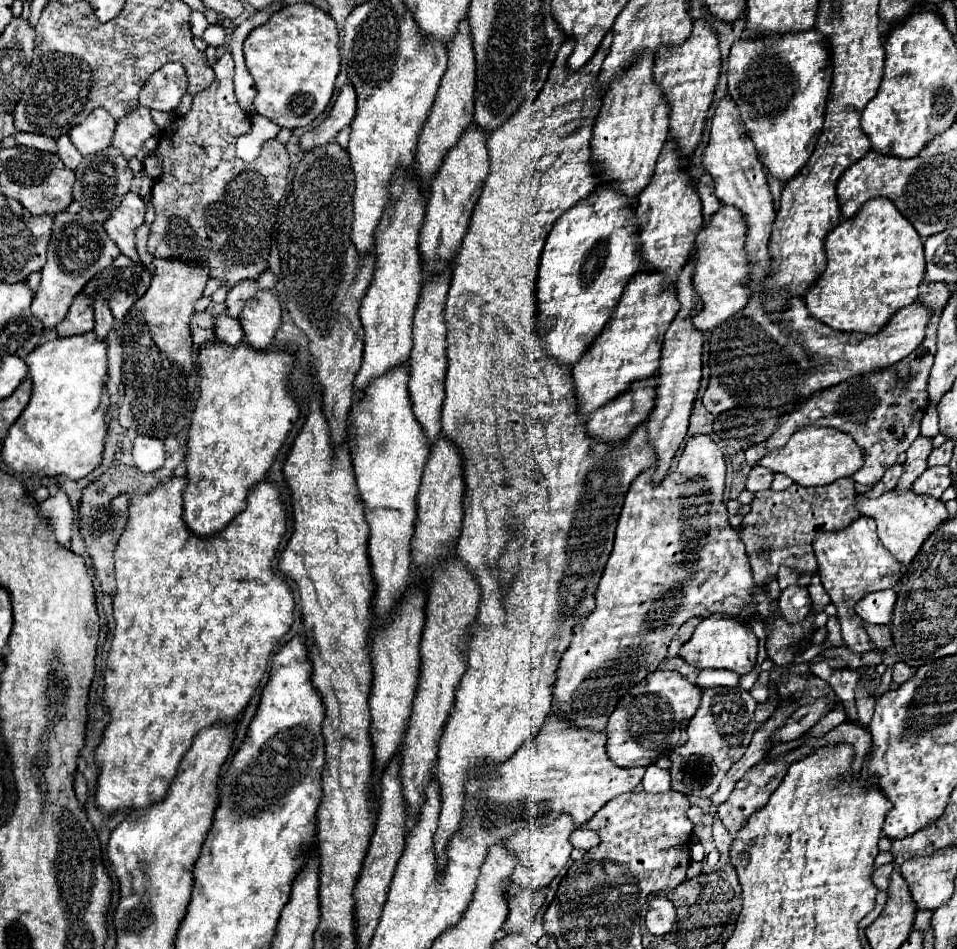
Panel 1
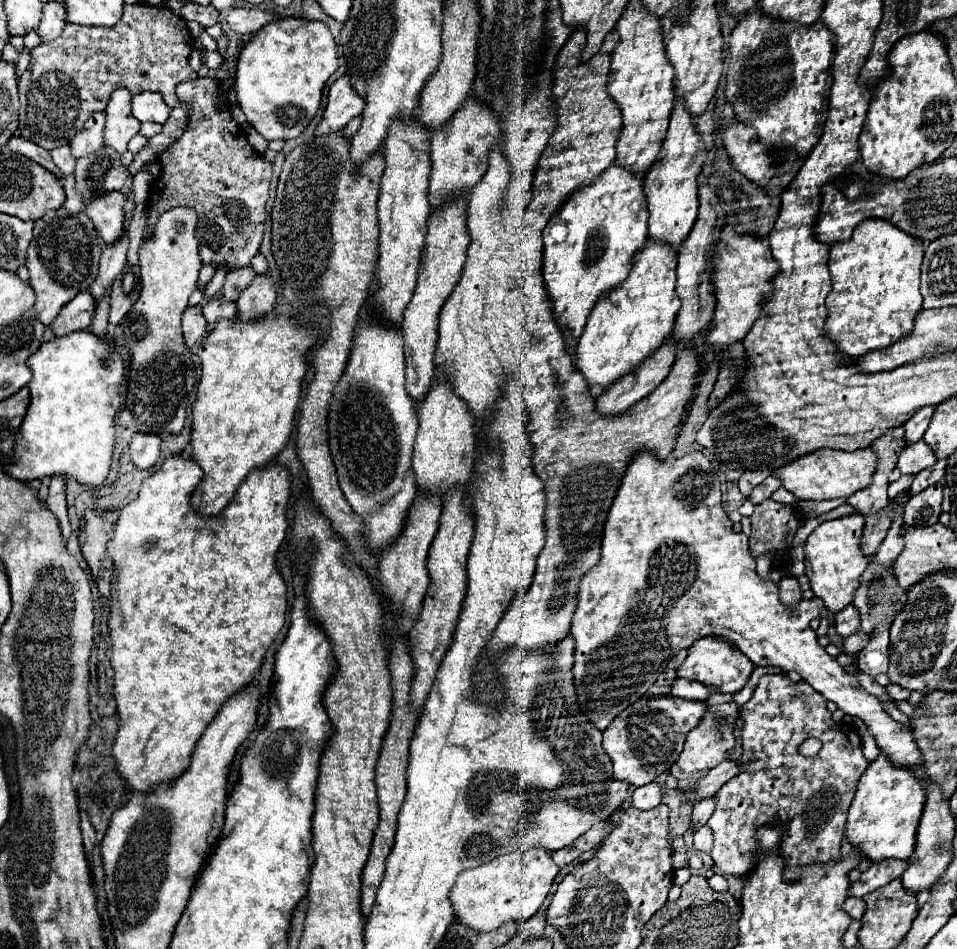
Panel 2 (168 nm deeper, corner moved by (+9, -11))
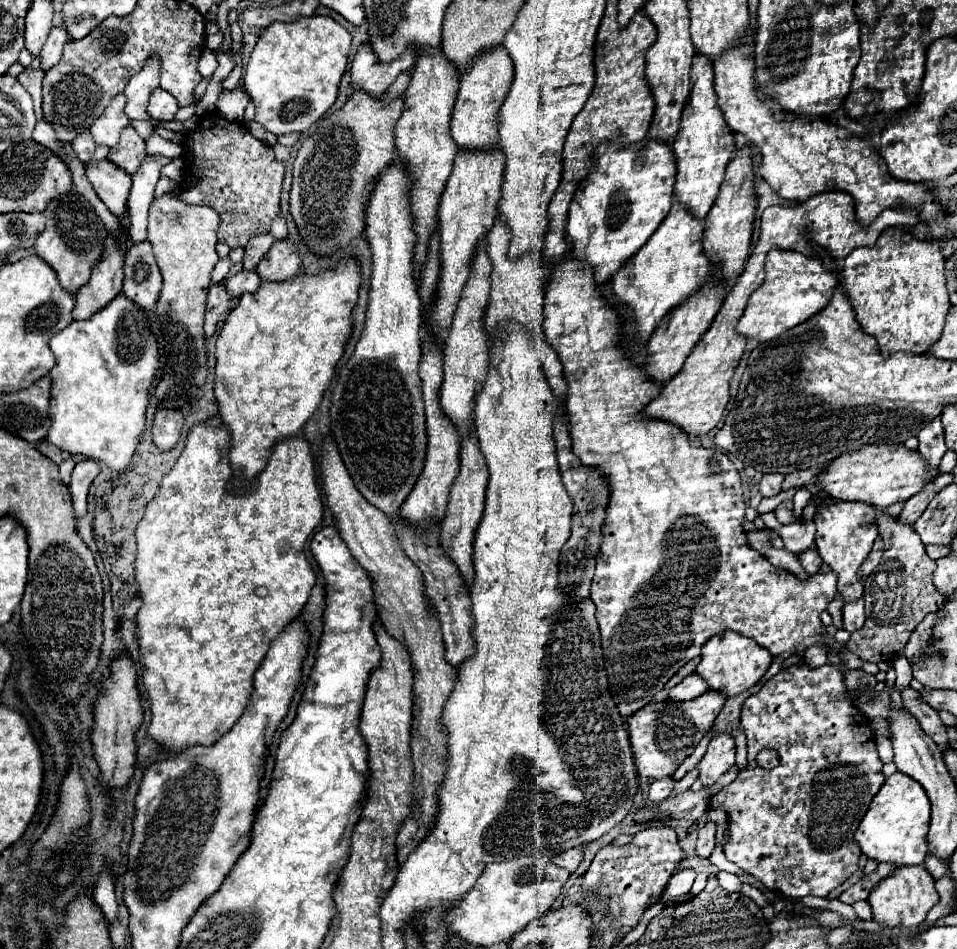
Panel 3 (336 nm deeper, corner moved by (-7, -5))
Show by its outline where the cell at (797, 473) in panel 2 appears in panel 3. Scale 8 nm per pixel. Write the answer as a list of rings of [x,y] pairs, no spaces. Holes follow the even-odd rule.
[[[868,445],[860,451],[840,455],[838,459],[826,465],[826,471],[816,473],[818,485],[830,497],[840,501],[862,501],[878,509],[908,501],[938,475],[940,471],[930,469],[928,461],[918,451],[910,451],[904,445]]]

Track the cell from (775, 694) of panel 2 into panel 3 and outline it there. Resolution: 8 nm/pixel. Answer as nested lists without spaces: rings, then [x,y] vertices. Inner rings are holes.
[[[826,663],[816,669],[808,665],[780,669],[758,693],[752,693],[742,703],[740,725],[746,733],[750,765],[712,797],[710,805],[712,809],[722,807],[728,813],[730,839],[724,845],[724,853],[728,861],[760,879],[770,891],[794,899],[804,895],[826,897],[858,869],[860,847],[854,841],[854,831],[868,811],[872,797],[884,785],[884,763],[878,757],[870,721],[860,715],[856,705],[848,699],[842,673]],[[762,749],[778,751],[778,767],[762,769],[756,765],[754,757]]]

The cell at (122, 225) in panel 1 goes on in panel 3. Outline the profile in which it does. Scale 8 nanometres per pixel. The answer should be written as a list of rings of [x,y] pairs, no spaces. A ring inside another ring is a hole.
[[[102,159],[98,163],[86,163],[86,175],[104,205],[116,217],[122,217],[126,213],[126,199],[132,183],[130,175],[108,159]]]

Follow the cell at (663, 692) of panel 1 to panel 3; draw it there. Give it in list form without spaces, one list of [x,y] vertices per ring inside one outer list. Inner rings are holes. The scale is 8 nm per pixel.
[[[706,691],[704,695],[692,701],[650,703],[636,711],[636,715],[628,719],[628,733],[640,777],[644,779],[672,777],[674,771],[682,765],[682,761],[696,749],[700,739],[712,729],[714,719],[724,707],[724,703],[726,695],[720,695],[718,691]]]

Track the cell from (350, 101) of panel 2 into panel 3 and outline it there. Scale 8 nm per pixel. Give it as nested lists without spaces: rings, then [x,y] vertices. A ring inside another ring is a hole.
[[[370,43],[358,47],[352,61],[352,89],[364,89],[370,95],[382,95],[396,79],[398,73],[414,65],[414,49],[408,47],[396,61],[380,63]]]

